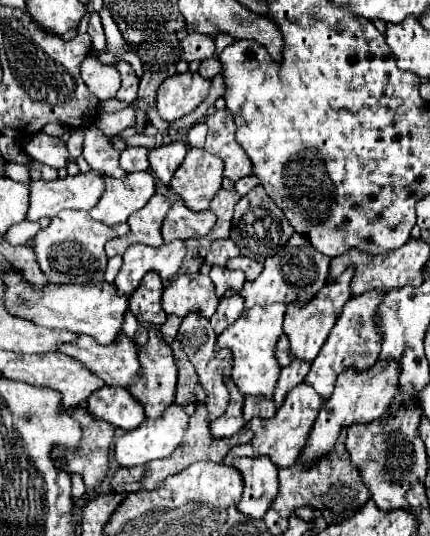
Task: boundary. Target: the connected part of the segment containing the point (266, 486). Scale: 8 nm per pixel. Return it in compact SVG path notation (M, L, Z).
M237 457L233 467L241 473L245 485L237 511L247 517L261 519L279 493L279 469L269 461L269 457Z

